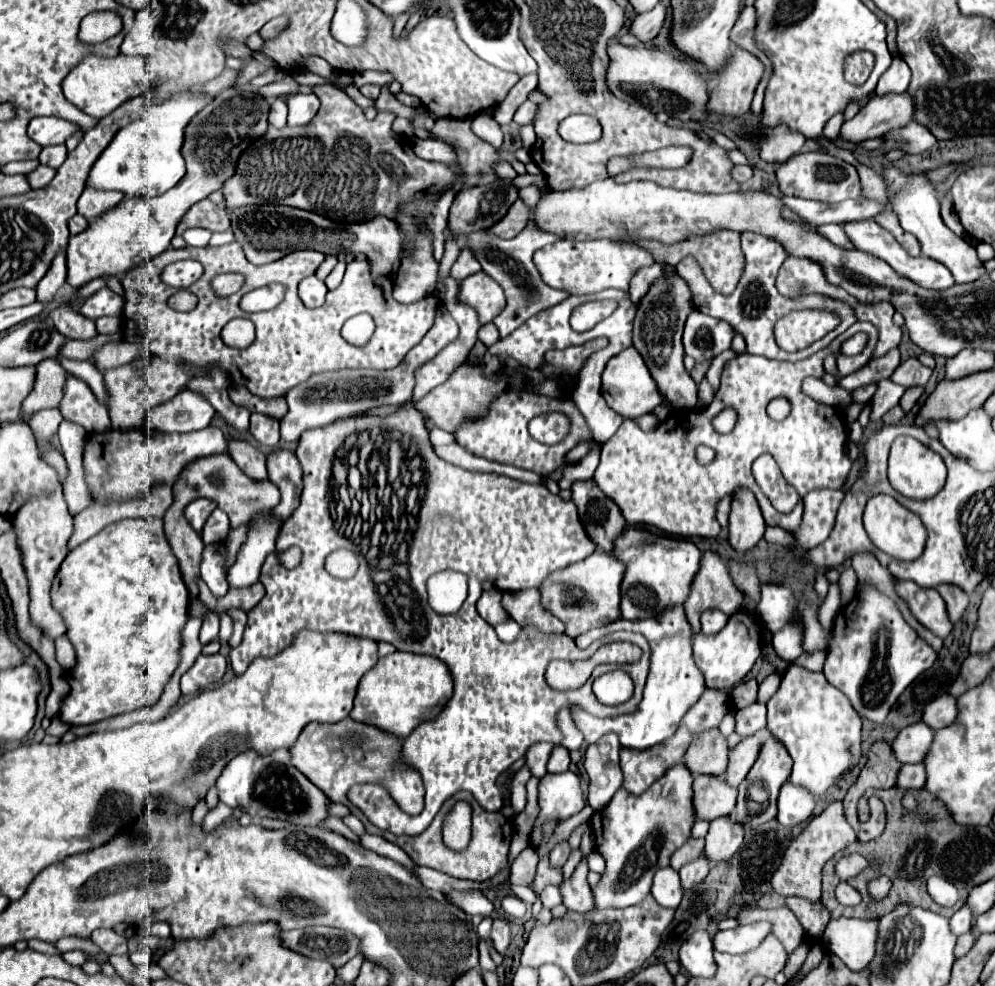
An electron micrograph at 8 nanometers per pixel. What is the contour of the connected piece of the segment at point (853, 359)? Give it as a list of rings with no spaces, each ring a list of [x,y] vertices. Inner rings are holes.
[[[871,322],[853,324],[827,348],[801,362],[779,362],[753,354],[737,356],[725,366],[721,374],[721,388],[707,410],[685,412],[683,416],[679,416],[679,412],[669,414],[667,420],[663,420],[653,432],[643,432],[635,420],[623,420],[615,436],[603,444],[594,482],[618,505],[629,526],[649,524],[673,536],[715,538],[721,532],[715,516],[719,500],[737,488],[747,488],[755,494],[767,526],[775,524],[783,530],[795,532],[801,524],[803,500],[799,500],[797,506],[787,514],[777,512],[759,486],[755,486],[751,464],[757,456],[771,454],[779,464],[783,478],[797,490],[799,496],[805,496],[815,488],[837,490],[845,486],[853,462],[847,456],[849,436],[844,416],[835,407],[807,396],[801,384],[809,376],[821,380],[825,374],[823,358],[837,352],[841,342],[855,332],[865,332],[869,342],[861,354],[837,358],[839,376],[847,376],[863,368],[873,358],[879,332]],[[775,398],[785,398],[791,404],[789,416],[781,422],[769,418],[767,414],[767,404]],[[725,406],[735,408],[739,412],[739,420],[729,436],[719,436],[711,426],[711,418],[717,416]],[[699,446],[709,446],[715,450],[715,458],[709,464],[697,462],[695,448]]]

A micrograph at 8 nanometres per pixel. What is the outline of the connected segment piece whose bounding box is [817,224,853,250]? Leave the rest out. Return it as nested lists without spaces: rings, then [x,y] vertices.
[[[829,224],[829,226],[819,226],[817,232],[823,236],[823,238],[829,238],[831,244],[837,244],[839,248],[843,246],[843,250],[853,250],[853,244],[849,242],[843,226],[835,226],[835,224]]]

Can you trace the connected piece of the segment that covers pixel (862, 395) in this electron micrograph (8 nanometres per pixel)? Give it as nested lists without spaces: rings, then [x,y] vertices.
[[[876,383],[866,385],[852,392],[853,400],[855,400],[855,403],[867,403],[871,400],[875,392],[876,392]]]

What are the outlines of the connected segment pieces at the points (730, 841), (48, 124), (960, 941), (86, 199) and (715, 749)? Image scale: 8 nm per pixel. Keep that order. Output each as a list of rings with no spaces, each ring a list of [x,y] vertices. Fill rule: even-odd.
[[[717,818],[711,822],[711,828],[705,836],[705,858],[711,866],[727,862],[743,844],[743,828],[731,824],[731,818]]]
[[[33,118],[29,122],[27,134],[39,146],[51,146],[63,144],[75,130],[79,130],[75,124],[61,118]]]
[[[965,932],[965,934],[961,934],[961,936],[957,938],[955,954],[957,954],[957,956],[967,954],[967,952],[969,952],[969,948],[971,948],[973,944],[975,944],[975,936],[973,936],[973,932]]]
[[[87,186],[77,202],[77,210],[79,214],[83,214],[89,222],[93,222],[99,214],[107,212],[109,208],[113,208],[115,204],[119,204],[123,200],[123,192],[117,190],[99,190],[99,188],[91,188]]]
[[[719,728],[695,734],[683,762],[695,774],[725,774],[729,764],[729,744]]]

